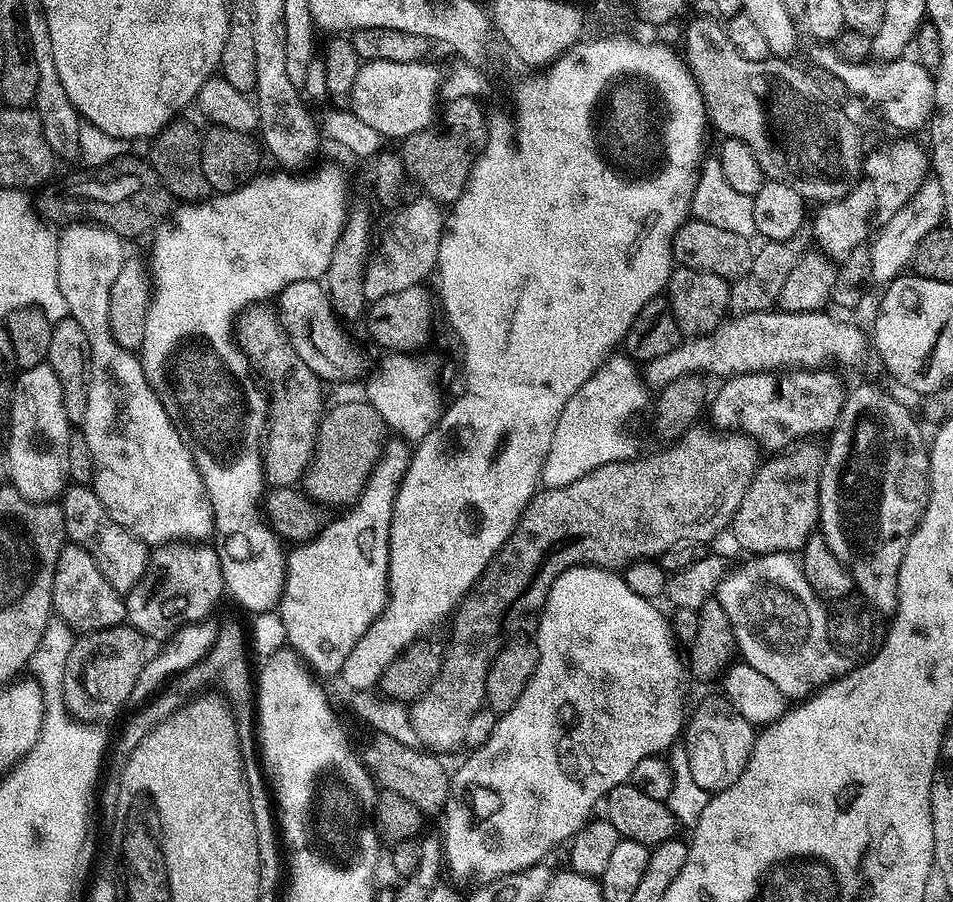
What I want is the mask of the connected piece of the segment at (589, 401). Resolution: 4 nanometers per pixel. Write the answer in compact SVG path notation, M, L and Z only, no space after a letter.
M624 354L609 356L604 365L580 387L578 394L566 402L540 475L543 487L566 486L598 470L598 466L633 459L637 455L636 440L628 433L628 423L643 410L648 395L650 389L635 363Z

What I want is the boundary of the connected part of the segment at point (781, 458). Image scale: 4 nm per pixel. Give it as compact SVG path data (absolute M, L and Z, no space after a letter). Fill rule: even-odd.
M808 438L801 439L791 446L777 451L763 461L757 468L750 482L750 490L746 490L746 498L742 498L742 506L738 506L736 517L732 519L730 533L744 554L763 554L766 552L799 553L818 528L820 519L820 470L822 467L822 448Z

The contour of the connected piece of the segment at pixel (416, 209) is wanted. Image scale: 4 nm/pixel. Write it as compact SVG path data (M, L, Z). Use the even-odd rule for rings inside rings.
M417 198L395 209L391 216L392 232L388 228L381 230L380 241L375 241L364 265L364 299L368 302L386 298L386 294L398 294L398 290L415 284L423 285L436 268L444 221L441 207L435 201Z

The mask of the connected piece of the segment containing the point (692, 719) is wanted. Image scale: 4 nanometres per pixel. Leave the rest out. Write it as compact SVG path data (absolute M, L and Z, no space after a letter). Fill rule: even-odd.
M719 695L716 696L702 701L693 712L691 709L682 733L682 745L689 758L691 777L709 794L726 790L726 786L730 786L739 778L742 770L746 770L746 762L752 756L752 747L758 735L757 729L746 718L742 718L742 714L734 710L734 706L730 706L727 700Z

